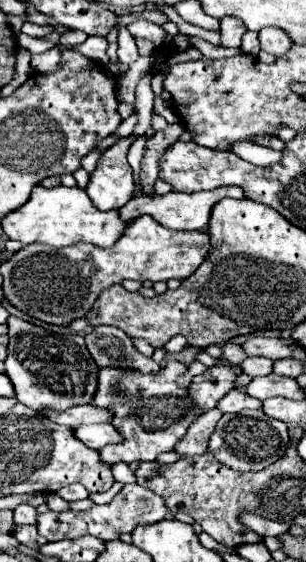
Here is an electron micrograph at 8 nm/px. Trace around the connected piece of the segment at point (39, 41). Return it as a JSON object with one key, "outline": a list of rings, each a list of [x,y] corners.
{"outline":[[[21,32],[16,36],[18,46],[24,49],[28,49],[32,55],[43,53],[45,48],[49,49],[53,47],[53,44],[51,45],[51,43],[45,44],[45,42],[43,42],[43,38],[30,37]]]}

